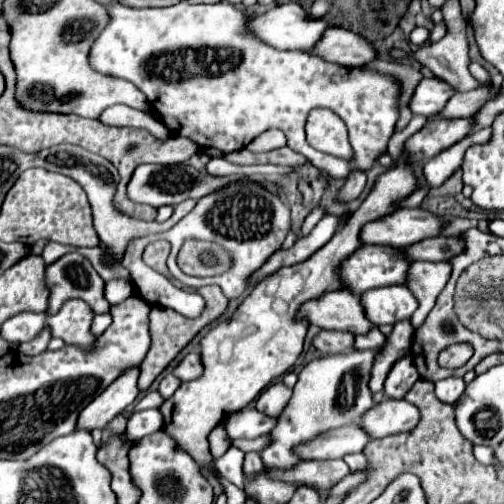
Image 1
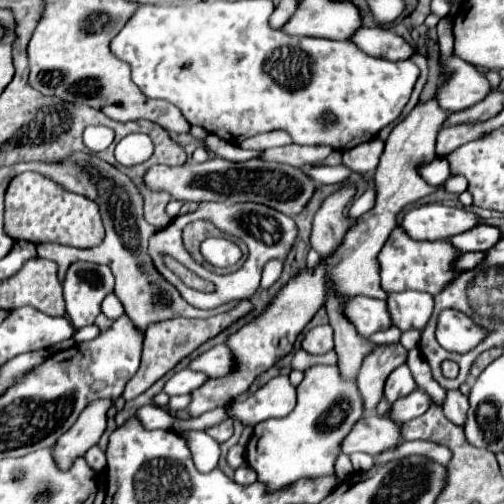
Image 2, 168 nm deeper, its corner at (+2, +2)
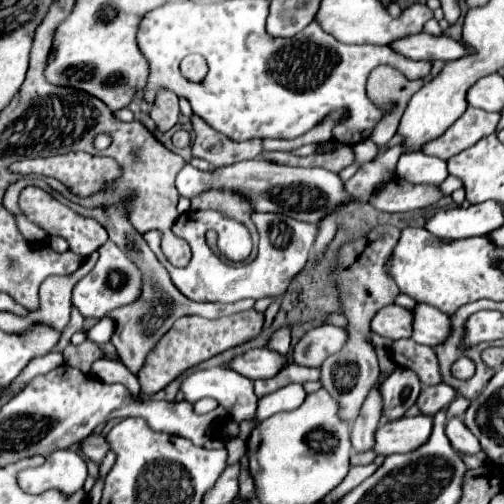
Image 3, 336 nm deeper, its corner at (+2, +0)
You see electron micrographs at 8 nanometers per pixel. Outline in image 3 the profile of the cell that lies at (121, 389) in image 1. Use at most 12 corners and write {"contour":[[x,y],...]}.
{"contour":[[55,450],[19,472],[19,488],[41,494],[83,488],[87,462],[77,450]]}

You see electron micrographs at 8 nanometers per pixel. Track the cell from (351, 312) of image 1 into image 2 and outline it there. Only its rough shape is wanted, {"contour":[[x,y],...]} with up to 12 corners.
{"contour":[[355,296],[345,304],[359,334],[393,326],[385,300]]}

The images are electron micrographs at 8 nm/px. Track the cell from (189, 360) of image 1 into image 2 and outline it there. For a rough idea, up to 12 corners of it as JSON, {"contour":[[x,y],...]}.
{"contour":[[229,346],[211,348],[189,364],[211,378],[231,374],[235,358]]}

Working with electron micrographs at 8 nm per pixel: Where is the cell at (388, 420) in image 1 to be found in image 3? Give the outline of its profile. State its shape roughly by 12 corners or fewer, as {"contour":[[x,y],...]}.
{"contour":[[447,384],[425,386],[417,406],[423,416],[447,408],[457,392]]}

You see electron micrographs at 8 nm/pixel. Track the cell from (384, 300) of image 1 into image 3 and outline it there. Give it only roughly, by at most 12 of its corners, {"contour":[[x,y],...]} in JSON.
{"contour":[[429,304],[413,308],[417,344],[435,346],[449,336],[449,316]]}

